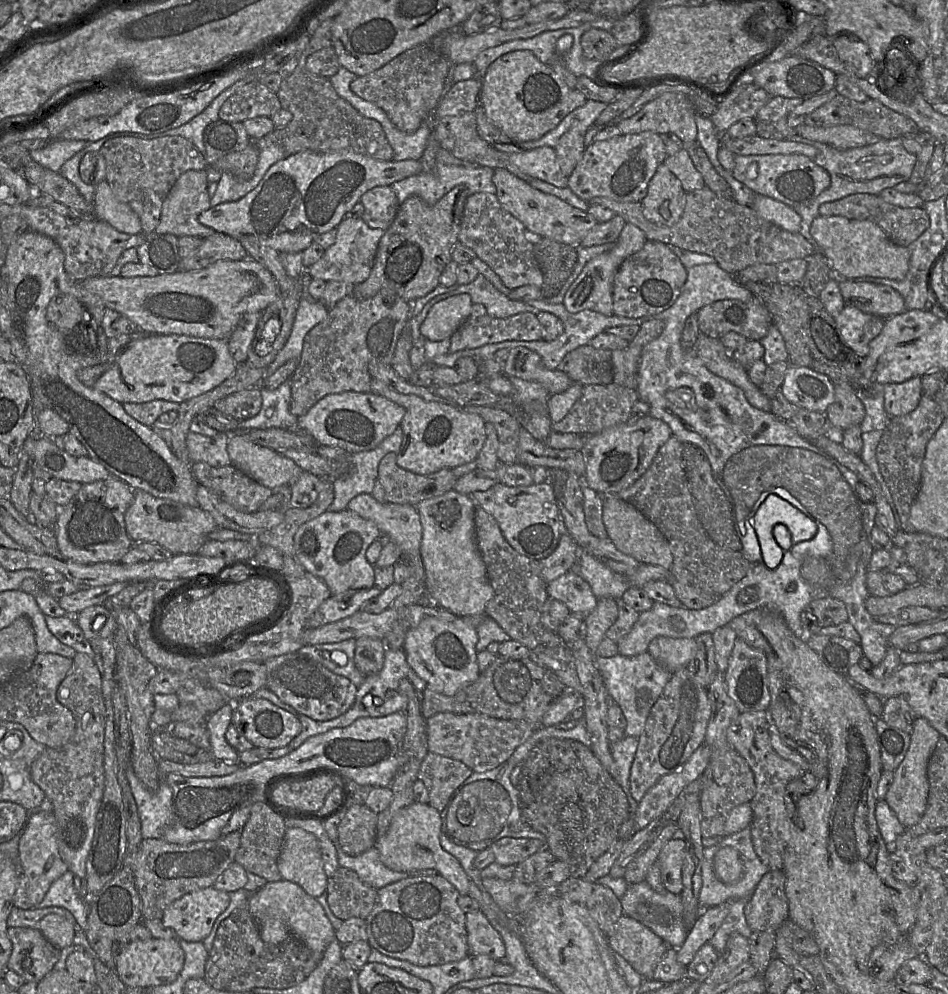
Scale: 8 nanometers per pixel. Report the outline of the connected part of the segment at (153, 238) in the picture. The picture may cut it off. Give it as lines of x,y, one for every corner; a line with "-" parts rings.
172,234
144,235
144,242
137,248
140,263
153,267
158,274
171,274
179,270
178,237

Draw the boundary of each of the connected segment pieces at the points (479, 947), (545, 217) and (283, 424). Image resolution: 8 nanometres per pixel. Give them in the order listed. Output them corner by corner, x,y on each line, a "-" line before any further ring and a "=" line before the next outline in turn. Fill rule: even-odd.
481,909
466,913
469,955
487,955
495,961
505,959
506,947
500,933
493,928
=
495,168
492,181
496,187
496,196
502,207
518,219
526,230
549,238
556,242
577,246
589,231
598,223
587,212
581,211
556,196
546,194
518,178
504,168
=
290,378
278,388
260,388
262,404
259,413
249,419
241,420
239,431
249,429
281,428
289,431
297,429
297,416
289,411
291,401

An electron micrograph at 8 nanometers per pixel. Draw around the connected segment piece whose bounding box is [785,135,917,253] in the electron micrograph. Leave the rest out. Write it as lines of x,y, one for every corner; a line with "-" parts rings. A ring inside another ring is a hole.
799,135
788,137
785,141
803,143
817,149
817,155
813,161
818,166
825,169
830,176
830,186
820,193
810,204
804,207
792,207
802,218
801,234
814,247
815,252
821,252
816,241
810,235
810,227
813,220
819,216
819,207
828,202
840,200
852,194
870,194
879,196
880,192
886,188
893,188
895,185
907,182
912,174
917,156
909,153
903,146
903,138
885,140
880,139
872,145
851,148
836,149
829,145
803,138
-
883,154
891,155
891,161
886,165
875,164
872,160

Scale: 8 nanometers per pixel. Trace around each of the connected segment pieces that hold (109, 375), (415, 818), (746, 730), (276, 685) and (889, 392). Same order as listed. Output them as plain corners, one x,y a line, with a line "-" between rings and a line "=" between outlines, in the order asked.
144,334
118,353
114,363
96,380
93,388
121,404
146,403
153,400
165,400
181,404
219,386
234,374
237,366
229,352
228,339
216,340
185,335
=
414,801
395,815
387,833
377,837
374,846
380,853
382,863
389,869
410,875
418,870
433,869
449,881
460,895
468,894
470,885
468,875
458,859
441,846
441,823
442,819
438,810
428,803
=
767,711
742,712
727,729
727,741
746,760
754,774
755,794
750,801
753,818
750,824
754,850
761,861
772,870
783,870
783,857
789,839
789,823
785,805
786,786
792,780
802,778
803,770
799,765
779,756
771,746
770,732
773,729
=
298,652
270,658
264,664
267,675
265,687
299,714
327,721
344,714
355,702
358,687
353,682
=
913,377
902,383
888,383
882,389
886,413
891,418
903,416
919,404
922,397
921,377

